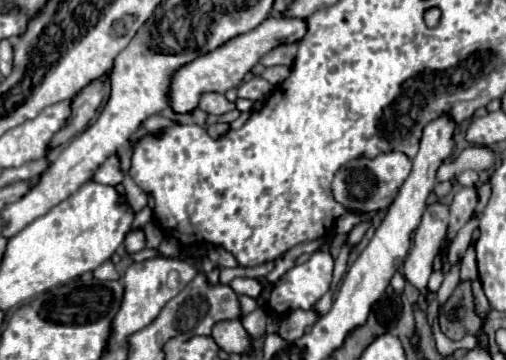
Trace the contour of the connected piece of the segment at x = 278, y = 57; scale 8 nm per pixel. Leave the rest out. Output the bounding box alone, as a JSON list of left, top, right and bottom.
[261,42,299,66]

